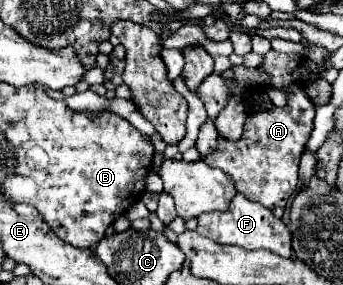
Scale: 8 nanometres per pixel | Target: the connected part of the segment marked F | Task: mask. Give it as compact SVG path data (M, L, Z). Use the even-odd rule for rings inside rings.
M237 193L227 211L211 211L211 213L201 213L197 217L197 233L203 237L209 237L217 243L227 243L227 245L239 245L243 249L267 249L273 251L281 257L291 257L293 249L291 249L291 233L287 229L287 225L277 219L273 213L269 213L269 209L265 209L263 205L253 203L251 199L247 199L245 195Z

